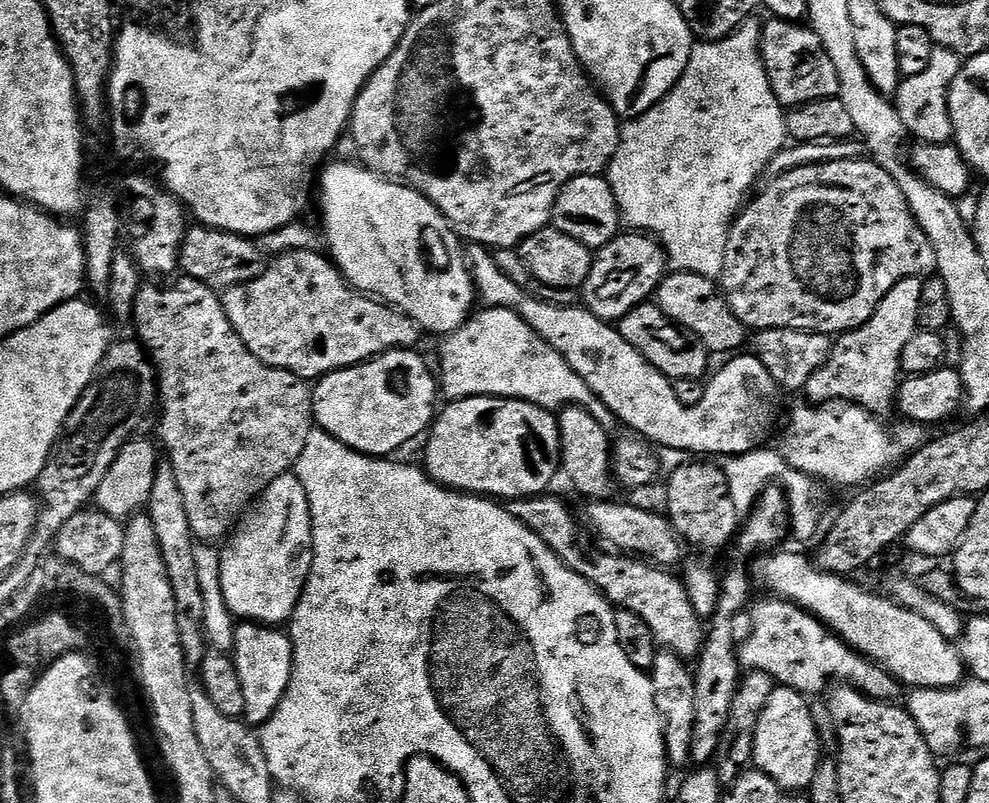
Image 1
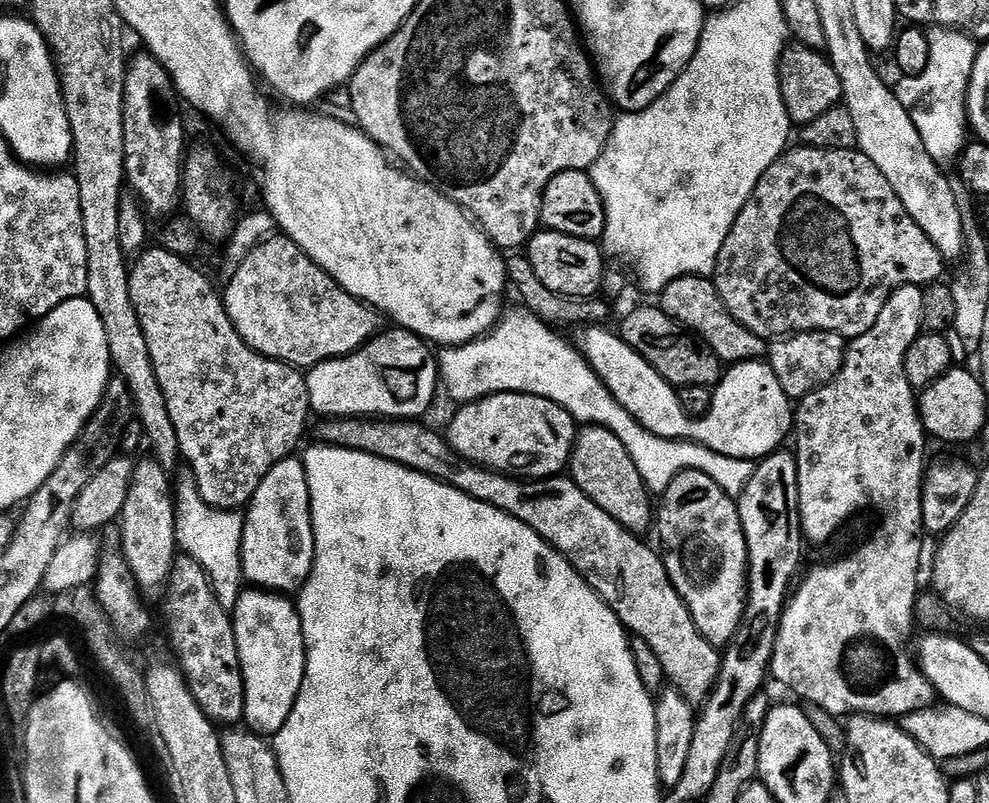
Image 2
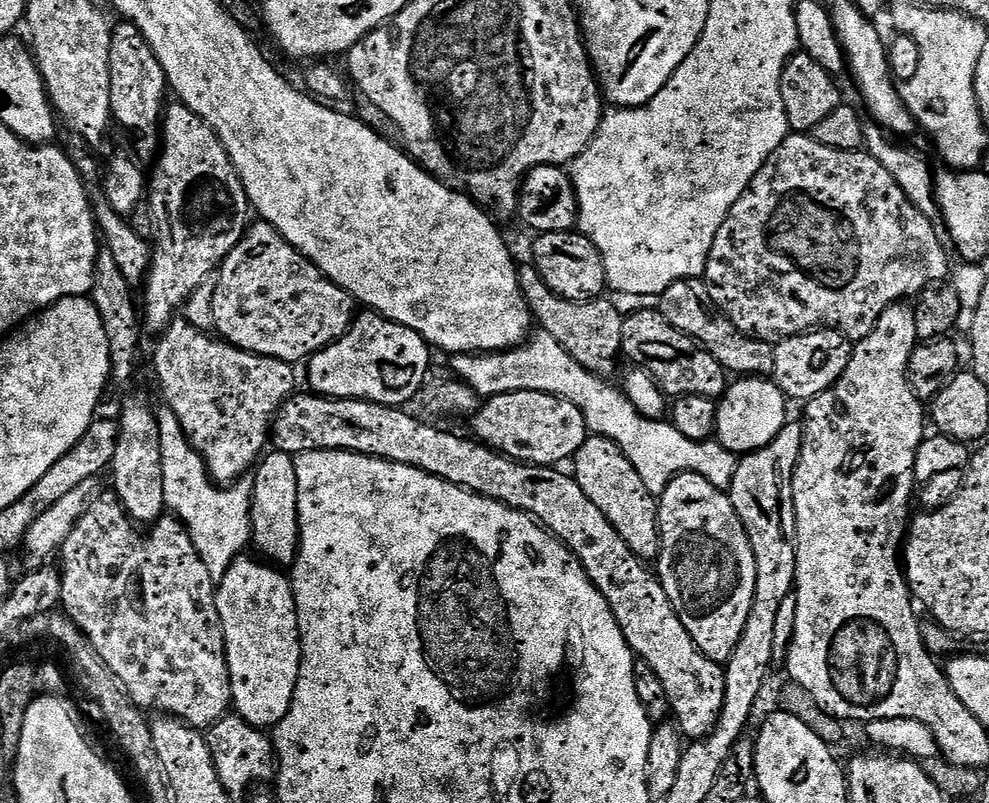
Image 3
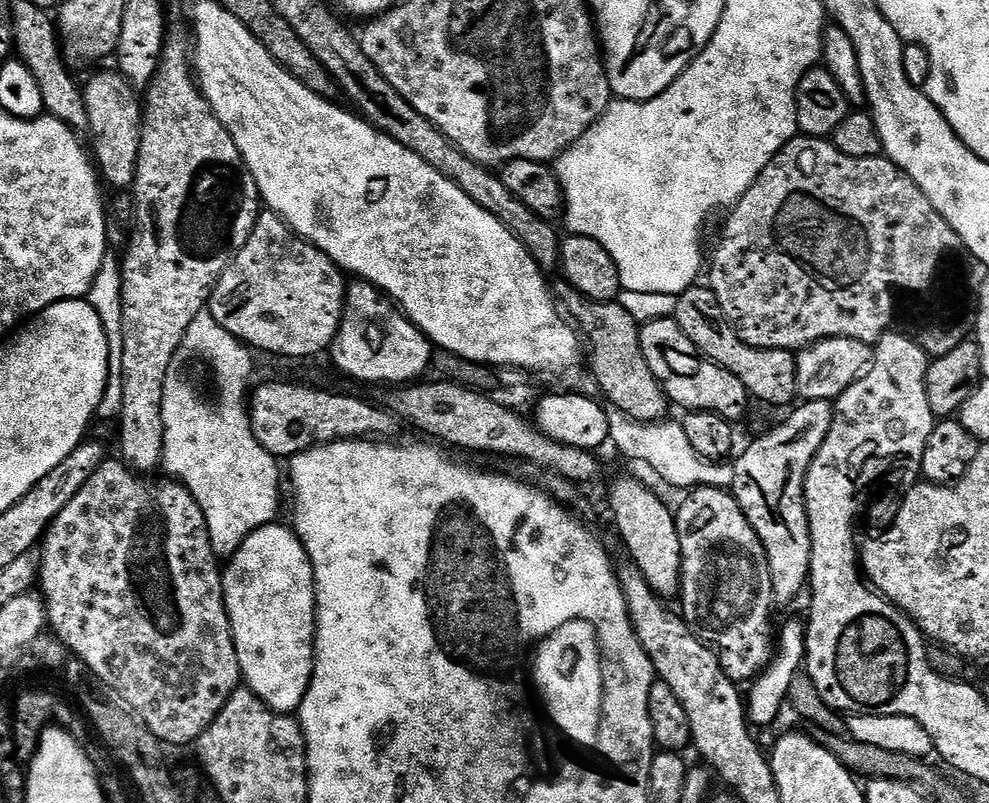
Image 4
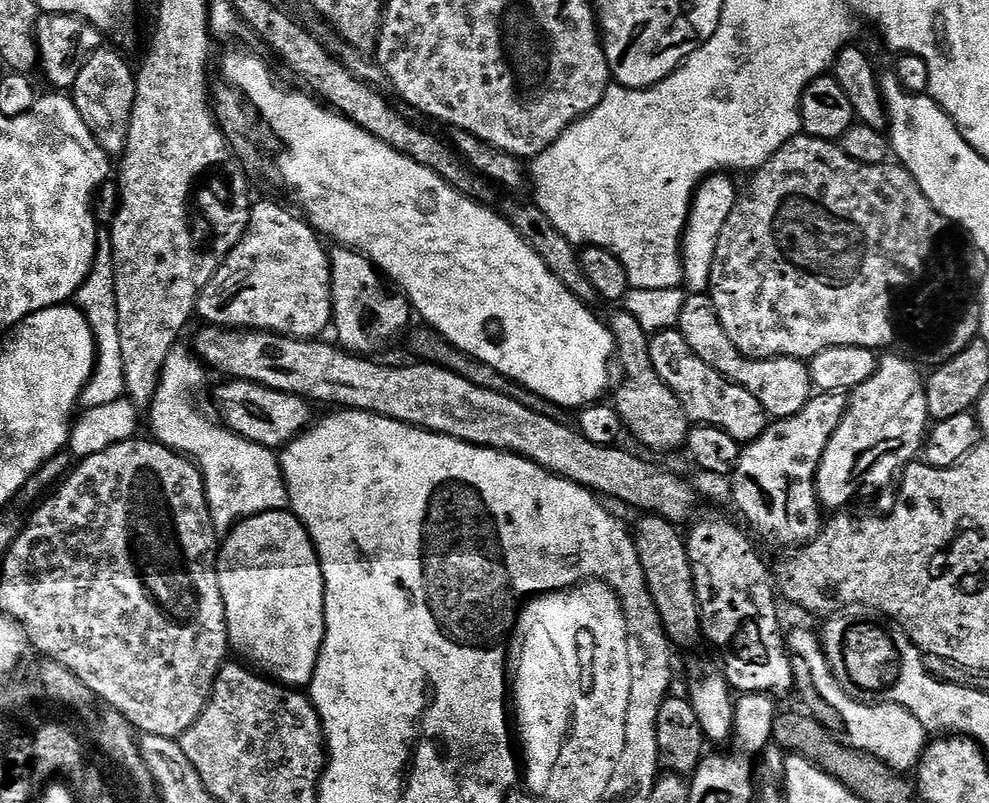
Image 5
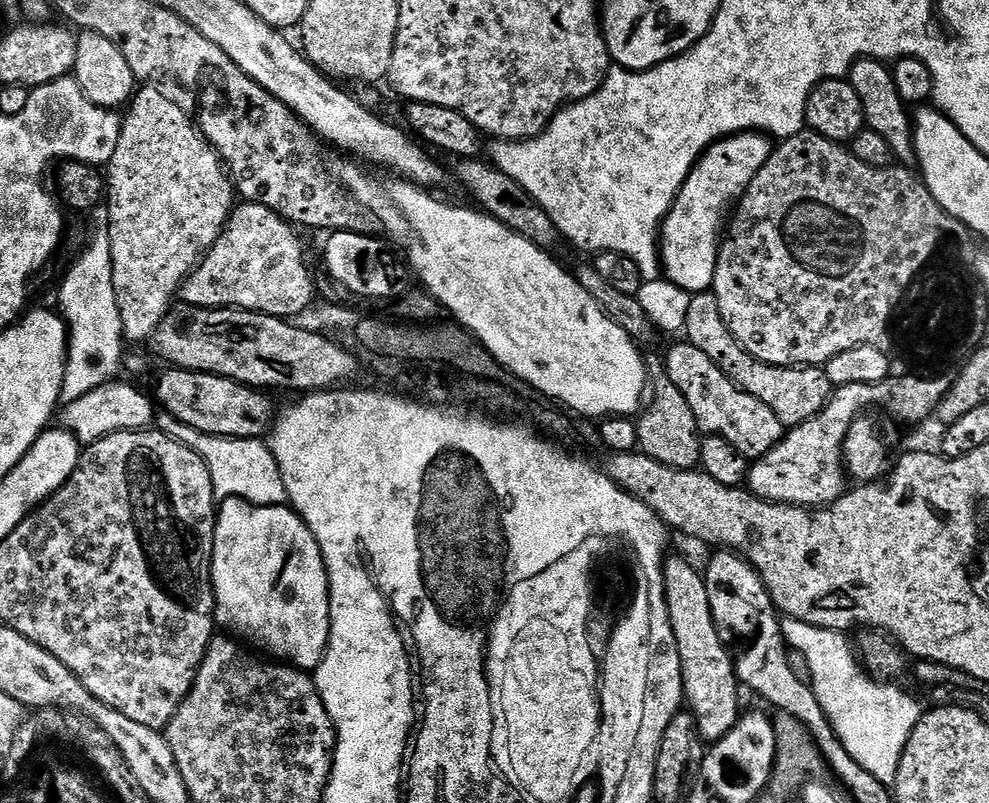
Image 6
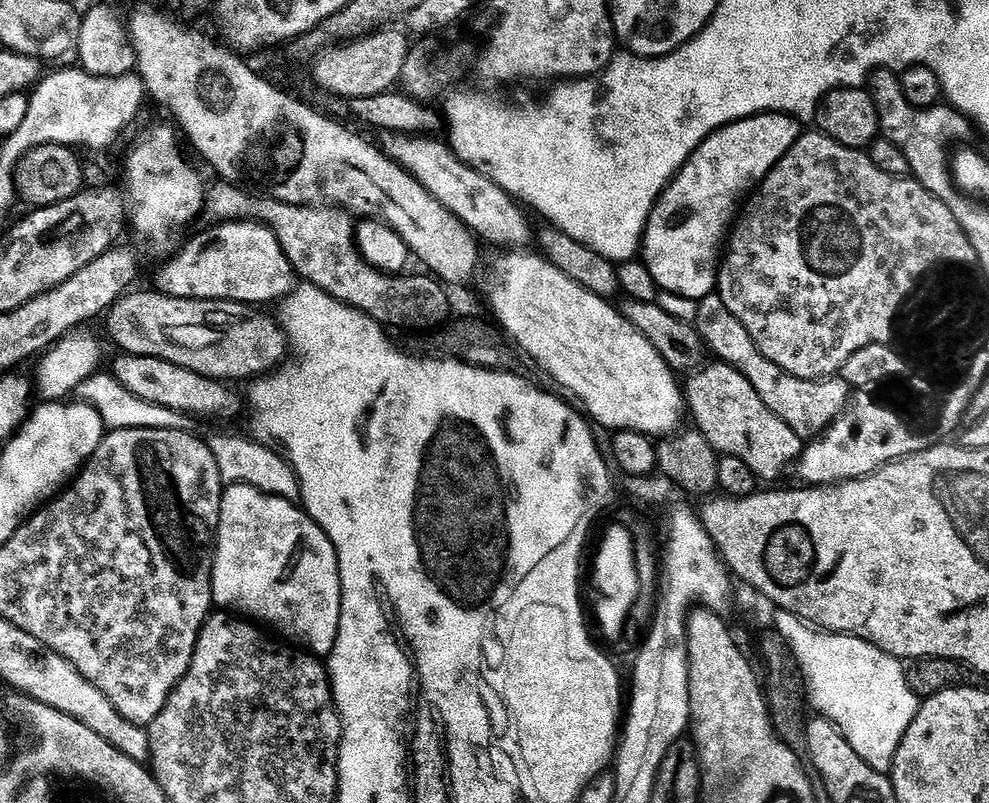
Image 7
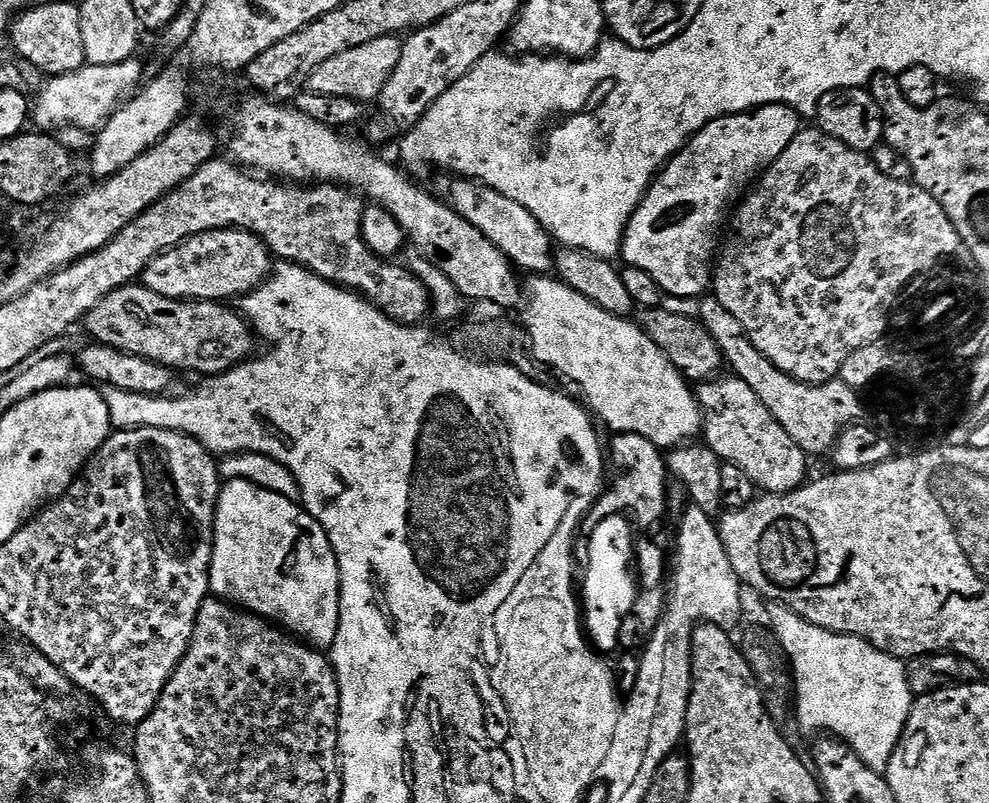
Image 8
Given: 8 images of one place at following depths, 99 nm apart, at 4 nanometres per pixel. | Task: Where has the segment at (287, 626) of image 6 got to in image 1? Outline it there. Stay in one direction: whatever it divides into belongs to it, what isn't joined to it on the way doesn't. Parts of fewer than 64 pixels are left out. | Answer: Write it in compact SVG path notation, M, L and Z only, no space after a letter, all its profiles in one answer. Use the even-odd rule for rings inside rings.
M240 622L235 625L235 640L232 652L242 682L244 695L243 719L252 726L262 726L278 710L292 680L294 657L292 654L292 637L284 636L279 627Z

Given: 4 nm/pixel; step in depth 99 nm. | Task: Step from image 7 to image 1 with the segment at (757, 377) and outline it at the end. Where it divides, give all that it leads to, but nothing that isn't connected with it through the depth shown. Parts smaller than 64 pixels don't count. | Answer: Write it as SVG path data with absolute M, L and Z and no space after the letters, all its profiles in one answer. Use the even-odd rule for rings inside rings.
M669 271L660 281L660 285L656 287L654 300L673 324L695 337L709 353L732 354L743 349L740 347L744 344L745 326L732 313L719 287L709 277L699 276L693 272Z

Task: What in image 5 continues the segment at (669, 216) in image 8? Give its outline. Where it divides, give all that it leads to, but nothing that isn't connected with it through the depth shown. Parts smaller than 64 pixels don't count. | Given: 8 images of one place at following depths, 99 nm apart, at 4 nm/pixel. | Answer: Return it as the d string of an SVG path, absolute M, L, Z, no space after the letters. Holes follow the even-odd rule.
M728 174L709 176L700 183L696 195L692 198L692 208L688 212L688 223L684 226L682 237L683 283L689 293L708 292L710 274L714 266L714 250L718 250L718 234L722 234L722 226L726 226L726 218L730 218L730 210L734 210L738 199L738 187L736 188L731 178L733 179Z

